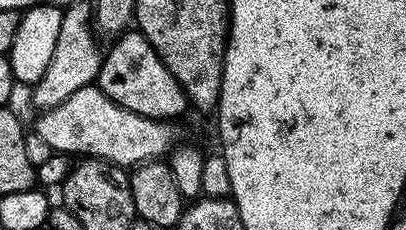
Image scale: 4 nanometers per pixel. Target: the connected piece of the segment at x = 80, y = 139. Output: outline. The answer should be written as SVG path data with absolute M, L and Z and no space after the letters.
M90 86L88 88L84 88L83 90L75 90L75 94L71 94L71 98L67 98L63 102L59 102L59 106L55 106L54 108L44 109L40 113L41 116L37 120L37 124L35 124L35 130L39 134L39 138L45 139L47 142L47 146L51 146L53 148L54 153L57 154L74 154L73 152L81 152L77 154L84 154L89 158L96 158L98 160L106 160L107 162L111 162L112 164L120 164L122 168L129 170L138 164L144 164L147 160L160 160L162 157L166 155L174 147L175 139L173 140L173 127L172 123L163 121L163 120L149 120L146 116L140 116L139 114L135 114L131 110L127 110L123 106L119 106L115 103L111 98L107 98L107 94L103 94L103 90L96 86Z

